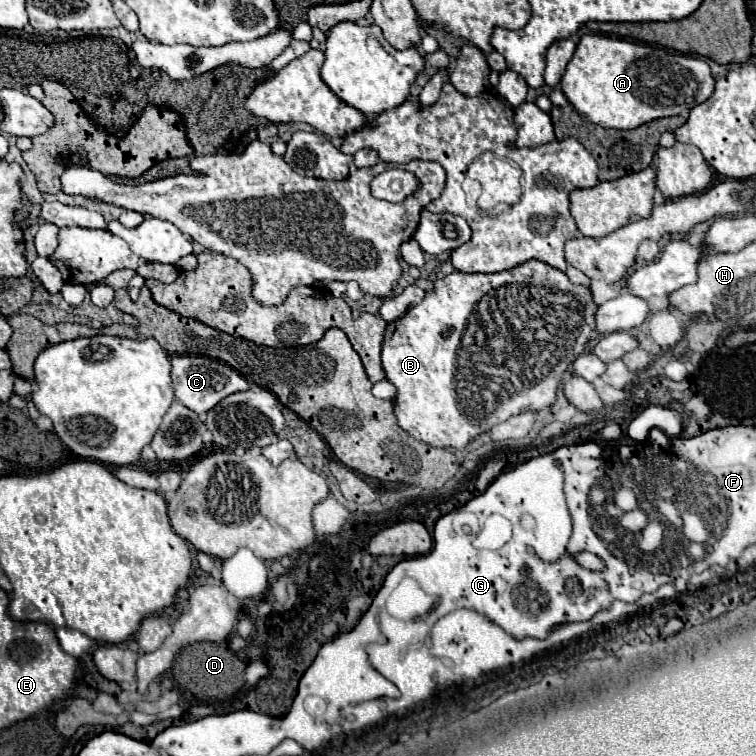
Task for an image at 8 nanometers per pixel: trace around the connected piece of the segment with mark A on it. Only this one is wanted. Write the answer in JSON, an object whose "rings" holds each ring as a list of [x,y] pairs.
{"rings":[[[583,35],[561,79],[561,91],[585,121],[621,131],[689,111],[707,101],[713,89],[715,79],[703,59],[605,35]]]}

